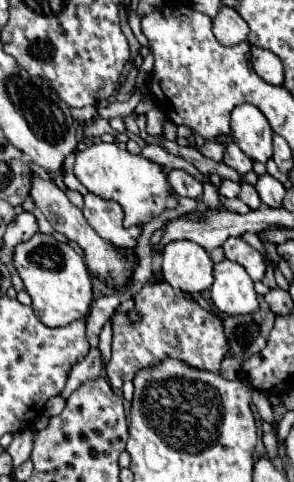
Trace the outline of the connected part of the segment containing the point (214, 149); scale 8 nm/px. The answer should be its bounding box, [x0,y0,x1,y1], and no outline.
[194,136,232,162]

